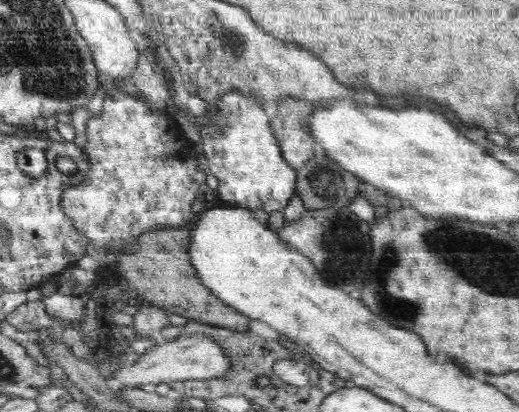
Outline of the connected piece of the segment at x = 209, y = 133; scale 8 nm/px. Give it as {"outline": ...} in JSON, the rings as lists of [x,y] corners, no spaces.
{"outline":[[[231,92],[226,94],[216,106],[220,110],[220,117],[210,117],[210,114],[207,113],[209,105],[198,96],[191,96],[186,107],[189,115],[195,115],[198,119],[205,119],[205,124],[199,127],[200,145],[203,149],[202,156],[206,158],[210,166],[210,173],[219,181],[216,195],[230,206],[249,208],[252,211],[262,209],[268,214],[272,211],[282,211],[296,192],[297,171],[286,163],[281,154],[281,146],[277,136],[273,134],[271,120],[264,112],[262,102],[256,98],[242,96],[242,93]]]}

